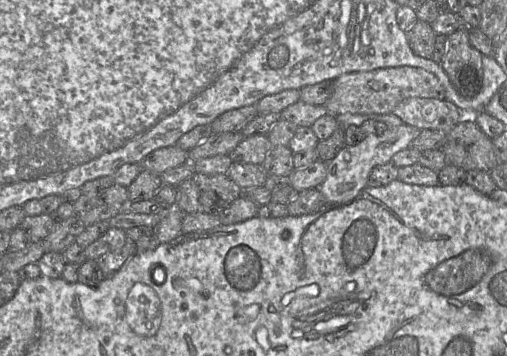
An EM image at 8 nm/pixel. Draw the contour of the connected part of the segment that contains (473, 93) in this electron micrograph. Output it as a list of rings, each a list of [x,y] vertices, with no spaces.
[[[461,28],[448,36],[448,48],[441,66],[459,96],[475,99],[483,82],[483,55],[469,41],[468,28]]]

